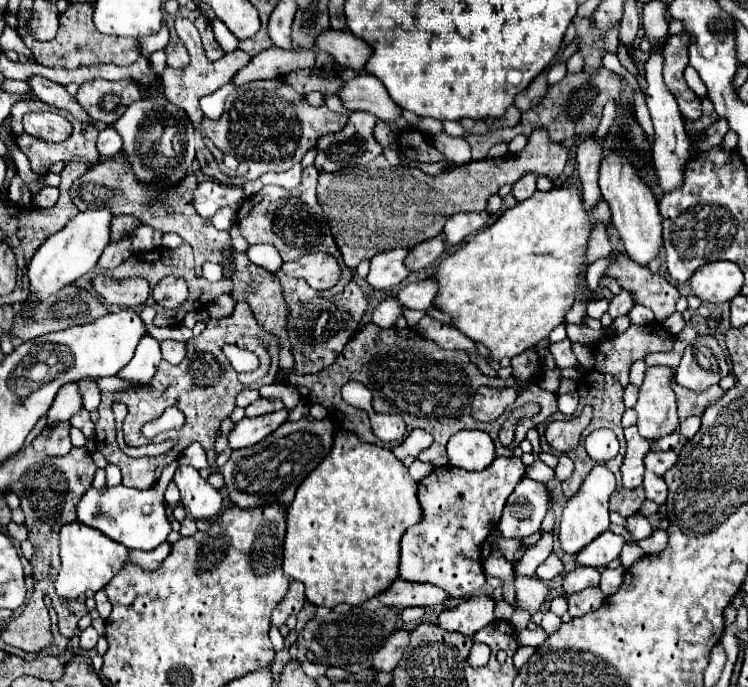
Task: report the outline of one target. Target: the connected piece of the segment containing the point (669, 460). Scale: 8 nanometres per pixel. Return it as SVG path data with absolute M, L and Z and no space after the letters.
M652 451L646 455L644 465L648 471L656 473L656 475L664 475L666 471L670 471L678 461L678 455L674 451Z

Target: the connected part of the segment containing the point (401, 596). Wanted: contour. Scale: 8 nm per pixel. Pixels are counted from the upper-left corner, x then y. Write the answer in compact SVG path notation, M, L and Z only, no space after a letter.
M396 579L386 591L378 595L378 599L388 605L388 607L428 607L428 605L438 605L448 599L448 595L436 585L412 585L410 581Z

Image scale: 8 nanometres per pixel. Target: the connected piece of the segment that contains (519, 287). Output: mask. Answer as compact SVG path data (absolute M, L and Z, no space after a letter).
M576 187L536 191L434 267L430 275L438 283L434 307L450 317L454 329L484 345L494 361L534 349L564 321L574 303L590 225L594 221L608 225L610 217L604 199L586 213Z

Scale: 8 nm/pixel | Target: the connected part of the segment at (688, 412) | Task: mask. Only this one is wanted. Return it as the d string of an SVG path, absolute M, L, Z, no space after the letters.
M672 383L672 389L676 391L676 397L678 397L678 417L680 421L684 421L686 417L702 417L704 411L716 403L718 399L724 397L724 389L720 385L714 385L712 389L706 389L706 393L692 393L690 389L684 389L676 383Z

